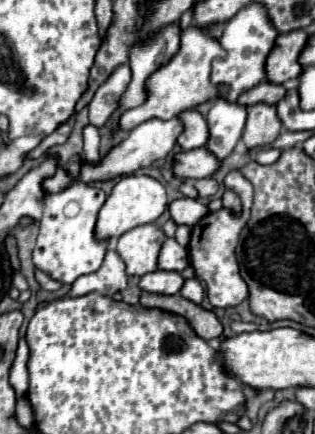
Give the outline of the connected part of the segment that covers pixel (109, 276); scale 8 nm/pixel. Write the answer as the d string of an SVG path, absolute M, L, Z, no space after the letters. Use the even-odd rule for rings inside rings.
M109 249L103 265L95 273L79 277L73 283L69 295L79 297L79 295L87 295L87 293L99 293L105 297L113 297L117 291L123 291L125 287L127 287L125 263L121 261L121 257L117 255L115 249Z

